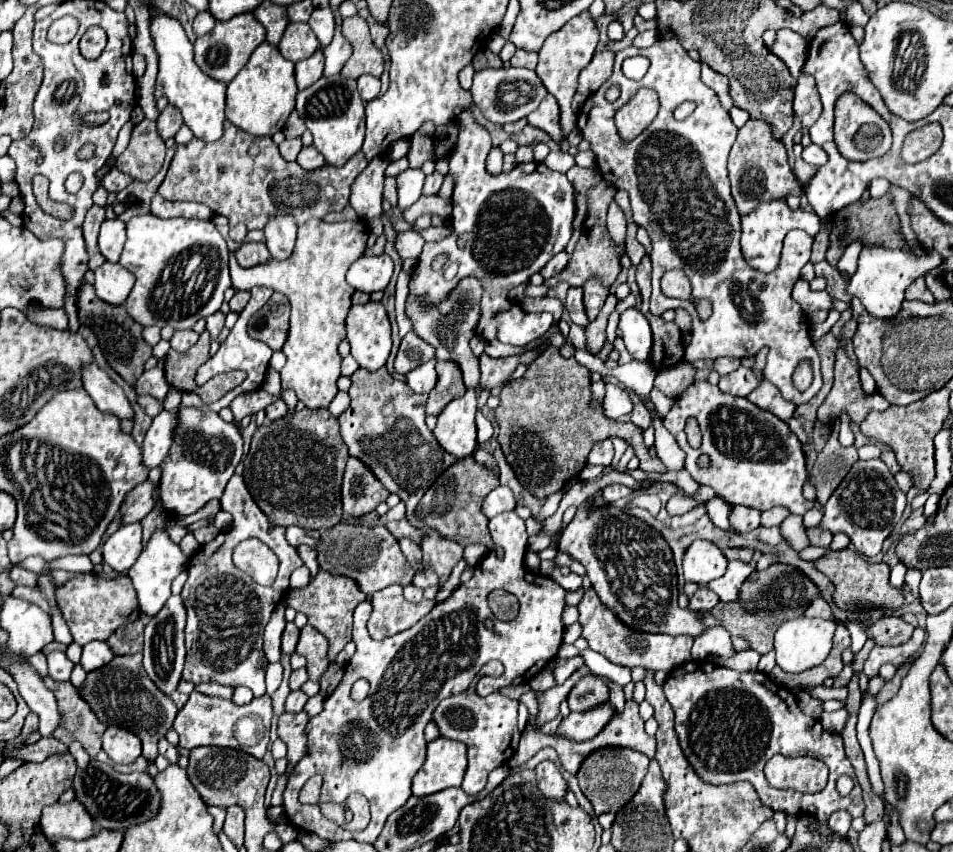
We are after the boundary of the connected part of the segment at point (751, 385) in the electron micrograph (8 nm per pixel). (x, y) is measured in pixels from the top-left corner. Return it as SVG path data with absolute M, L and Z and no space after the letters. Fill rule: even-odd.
M739 367L737 371L723 375L719 381L719 389L733 397L747 397L757 385L759 385L757 375L747 367Z

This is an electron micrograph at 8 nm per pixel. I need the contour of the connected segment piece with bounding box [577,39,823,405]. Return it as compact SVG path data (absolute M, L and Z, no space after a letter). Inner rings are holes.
M657 39L649 49L629 47L617 53L615 69L609 83L603 83L597 93L581 107L577 127L581 135L591 143L591 151L597 157L601 177L613 187L625 189L631 199L633 221L647 229L651 239L651 263L653 263L653 295L651 313L661 315L665 309L683 307L693 319L693 339L685 349L685 359L719 359L719 357L755 357L763 347L769 347L767 365L763 379L771 381L781 395L803 405L813 399L821 389L819 355L813 347L809 321L801 307L791 299L799 271L809 261L813 237L805 231L789 231L783 245L783 257L773 273L759 273L751 269L739 247L741 217L737 213L729 179L727 179L727 155L737 137L737 127L717 99L717 95L699 79L701 63L693 61L677 39ZM645 55L651 61L647 75L641 81L631 81L623 75L621 63L627 57ZM617 85L621 95L615 103L605 99L609 87ZM639 89L653 89L659 95L659 113L653 123L631 143L623 143L613 117L615 113L633 99ZM683 101L695 101L697 109L685 119L677 121L673 111ZM587 111L587 121L585 121ZM683 269L689 275L693 287L693 299L707 299L713 303L713 313L707 321L701 321L695 311L695 301L681 301L665 297L661 291L661 277L665 271ZM803 357L813 363L813 383L807 391L799 393L793 389L791 375L795 361Z

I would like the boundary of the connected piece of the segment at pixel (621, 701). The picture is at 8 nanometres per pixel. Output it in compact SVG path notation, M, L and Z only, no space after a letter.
M603 677L603 683L607 683L607 687L609 687L609 691L611 691L611 705L615 707L615 709L623 709L623 705L625 705L625 697L623 697L623 689L617 685L617 683L611 683L609 679L605 679Z

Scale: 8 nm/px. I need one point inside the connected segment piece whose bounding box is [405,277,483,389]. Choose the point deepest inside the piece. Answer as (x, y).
(448, 327)

